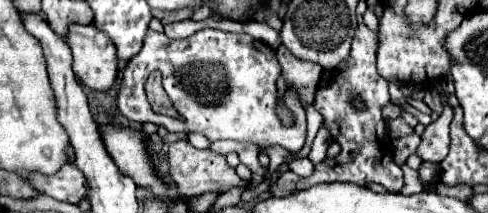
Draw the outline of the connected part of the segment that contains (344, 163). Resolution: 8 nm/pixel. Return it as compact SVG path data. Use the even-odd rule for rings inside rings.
M360 24L356 28L356 36L352 40L352 52L340 68L336 68L330 84L326 88L320 88L316 92L314 106L324 116L324 126L332 134L332 138L342 146L342 152L332 158L324 160L314 166L312 176L302 178L294 174L292 170L284 172L272 186L270 192L274 196L288 196L292 192L300 192L304 188L310 188L314 184L322 182L352 182L360 186L368 186L372 182L386 186L386 178L398 178L400 176L400 188L402 188L402 170L394 164L392 154L388 152L388 132L386 122L382 118L382 108L390 102L388 94L388 82L378 74L376 70L376 52L378 52L378 34L366 28L366 24ZM352 98L360 98L364 108L356 108L352 104Z

